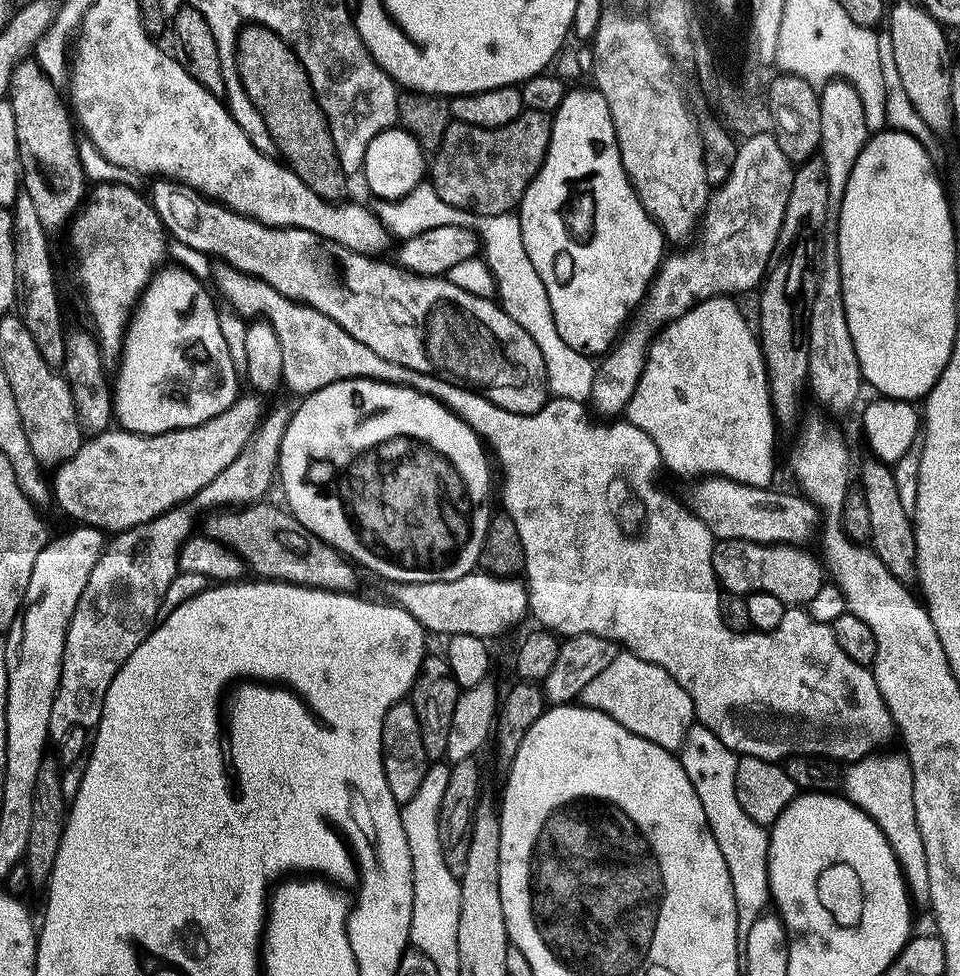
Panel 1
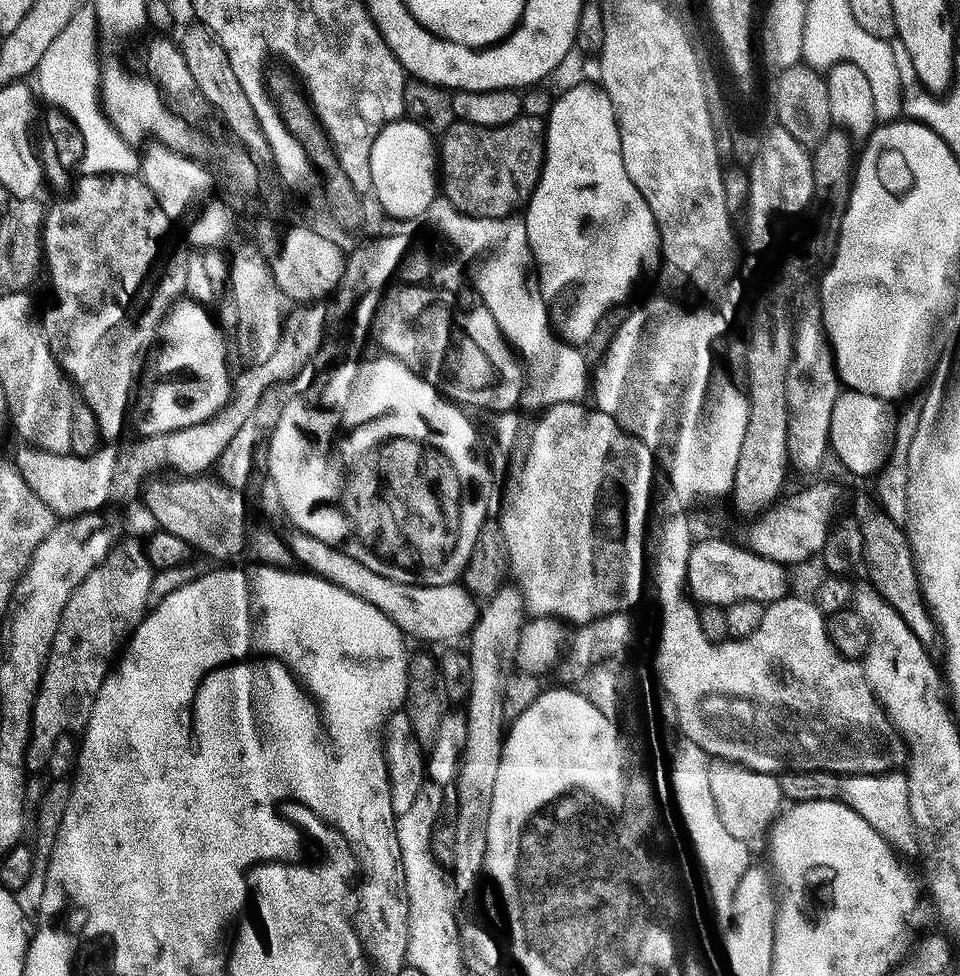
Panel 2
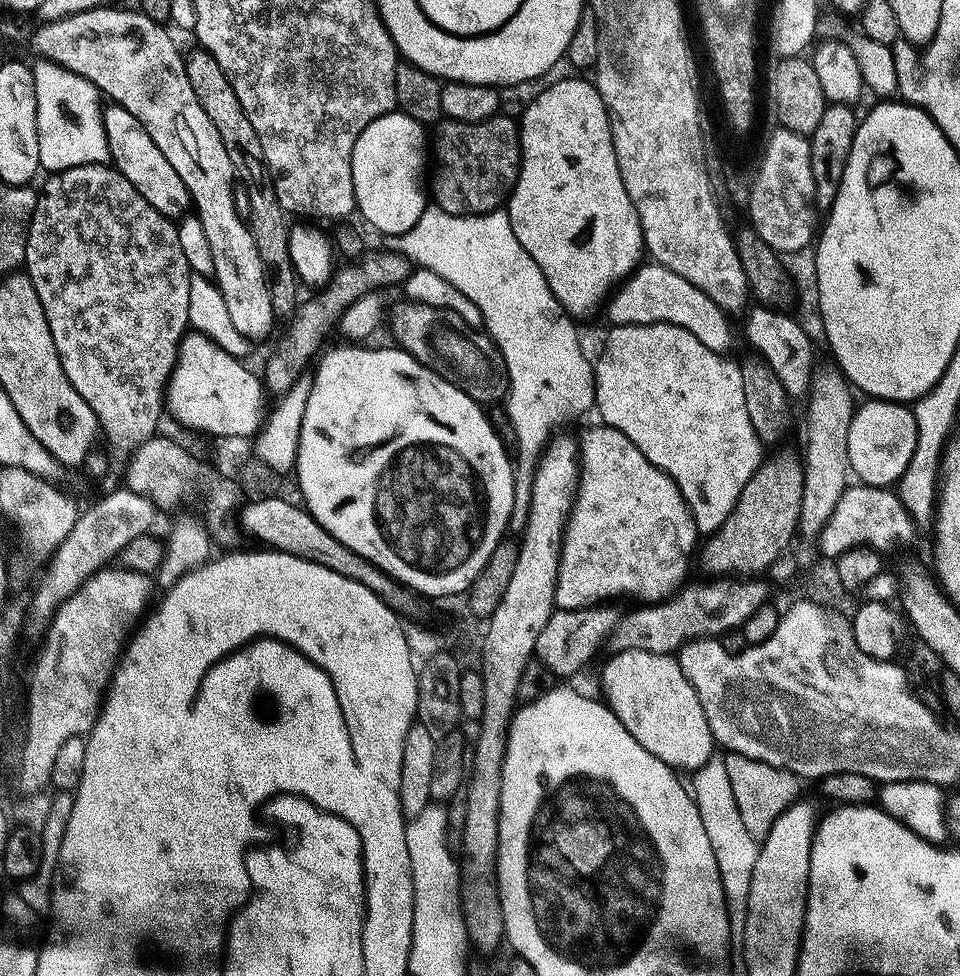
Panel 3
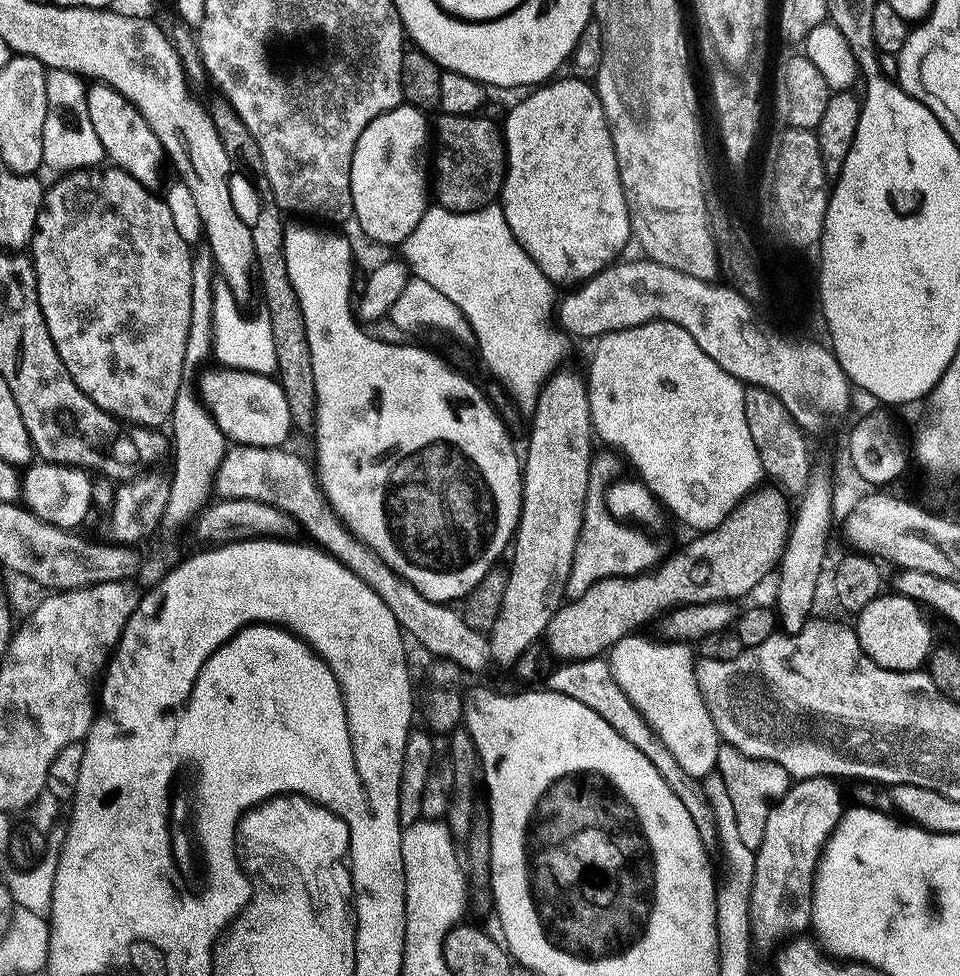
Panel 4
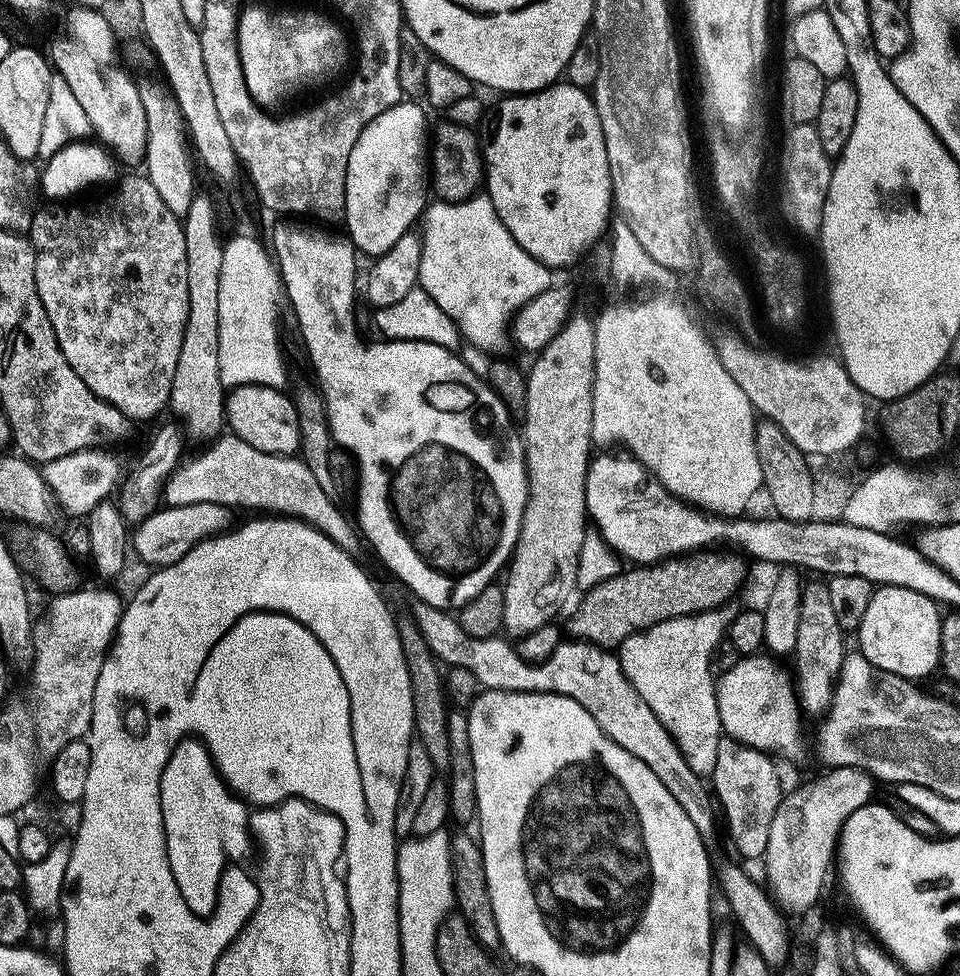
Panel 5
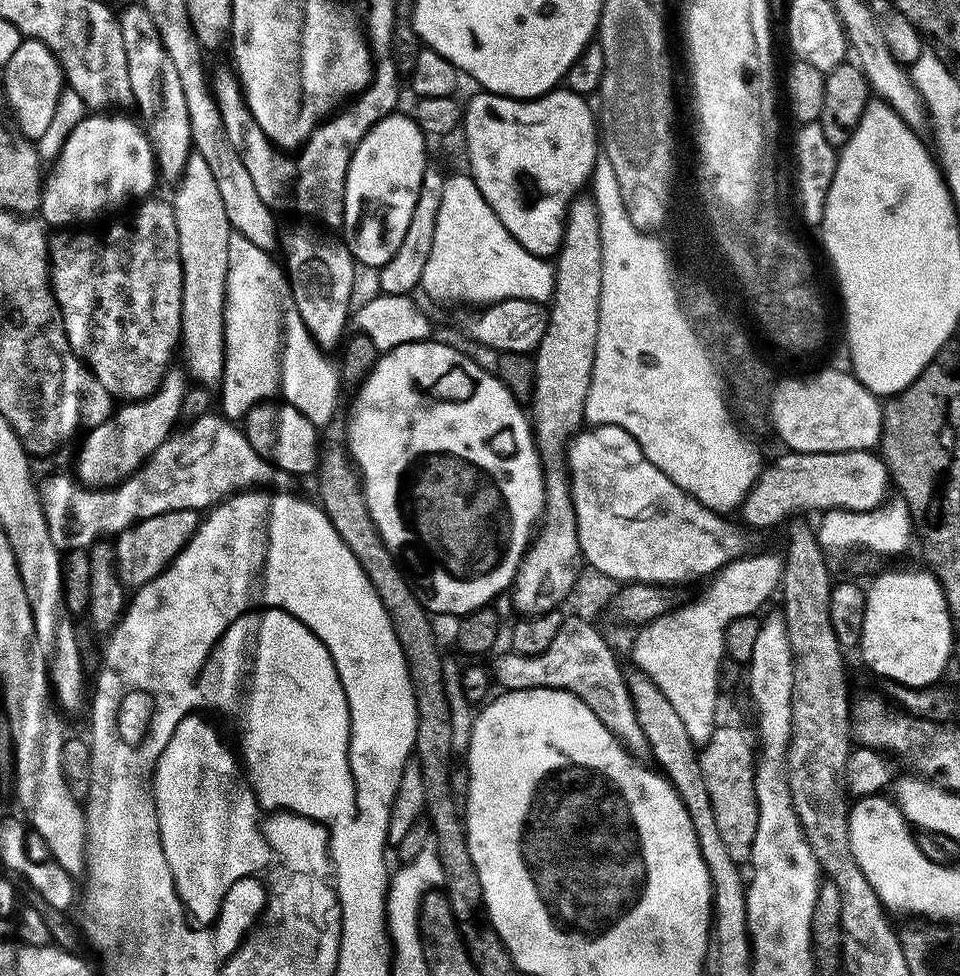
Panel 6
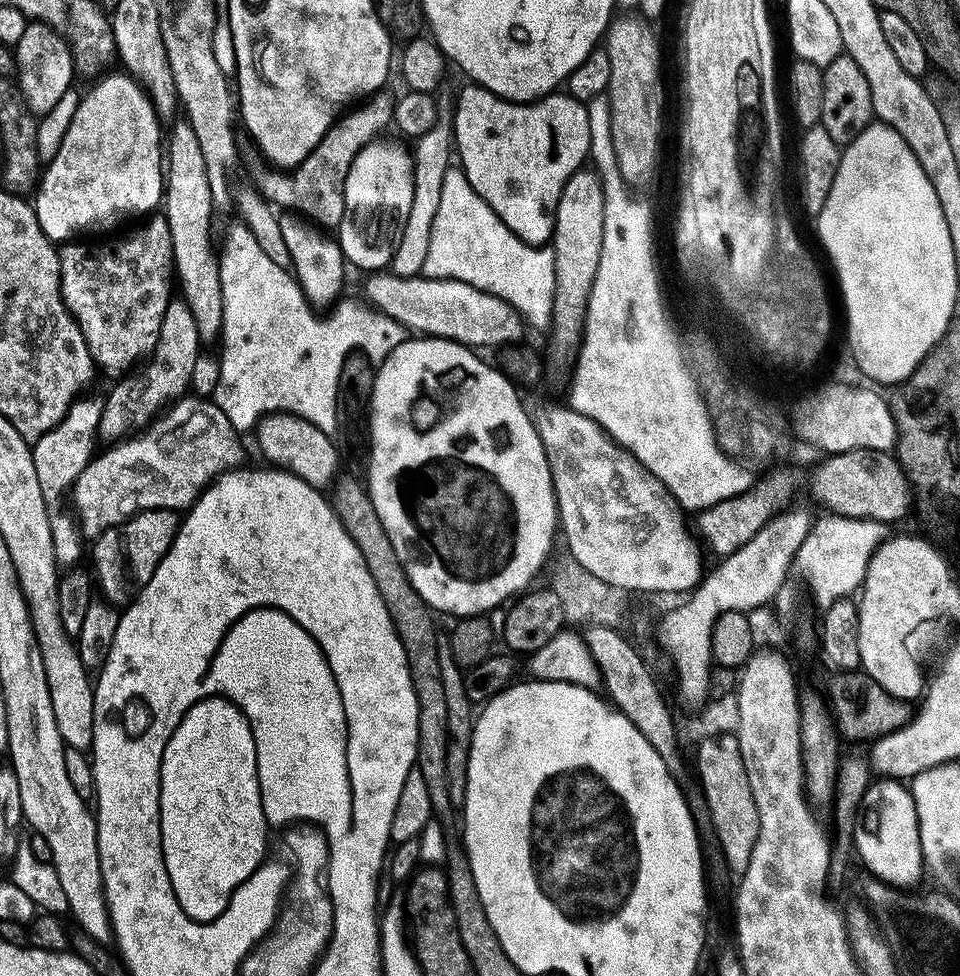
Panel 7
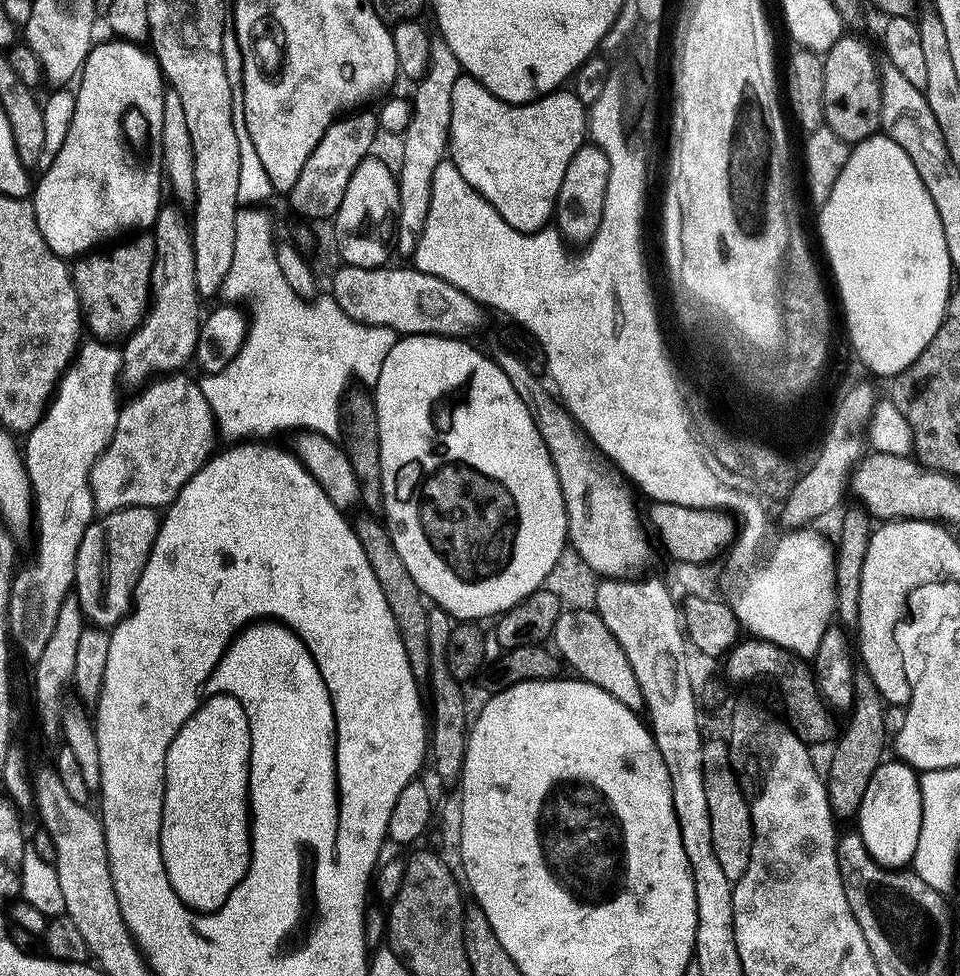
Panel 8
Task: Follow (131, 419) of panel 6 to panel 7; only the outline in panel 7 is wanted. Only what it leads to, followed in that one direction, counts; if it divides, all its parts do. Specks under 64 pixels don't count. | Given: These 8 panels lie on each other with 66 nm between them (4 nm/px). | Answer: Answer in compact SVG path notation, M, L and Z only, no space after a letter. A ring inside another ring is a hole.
M173 299L162 322L158 346L152 351L150 359L135 374L125 375L117 383L121 384L109 394L108 400L103 401L101 437L105 441L108 439L108 442L119 442L133 430L149 427L169 405L189 395L191 388L188 387L200 368L200 348L202 349L202 341L198 334L198 322L194 322L190 306L183 299Z

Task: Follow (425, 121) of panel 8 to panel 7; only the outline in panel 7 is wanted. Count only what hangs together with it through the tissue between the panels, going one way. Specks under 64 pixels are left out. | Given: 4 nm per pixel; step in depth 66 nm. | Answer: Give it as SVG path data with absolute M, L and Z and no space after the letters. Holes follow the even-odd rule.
M446 92L438 98L439 120L424 137L417 139L414 146L413 178L414 204L411 207L405 232L402 234L397 252L393 256L390 272L404 279L419 277L426 266L426 257L430 254L430 238L434 238L434 218L438 218L438 209L442 206L442 186L446 184L446 174L452 167L455 143L454 100Z

